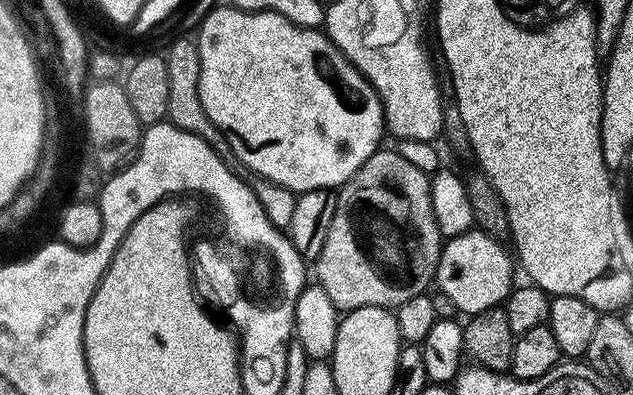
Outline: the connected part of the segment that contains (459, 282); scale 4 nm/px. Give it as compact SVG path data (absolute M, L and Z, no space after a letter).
M471 229L449 238L441 246L434 283L440 293L450 297L457 312L464 313L465 311L465 316L468 317L477 315L491 307L501 306L508 295L511 294L514 288L514 282L512 282L512 263L514 267L514 259L509 248L507 251L504 246L505 244L501 240L490 237L486 232L479 229Z

